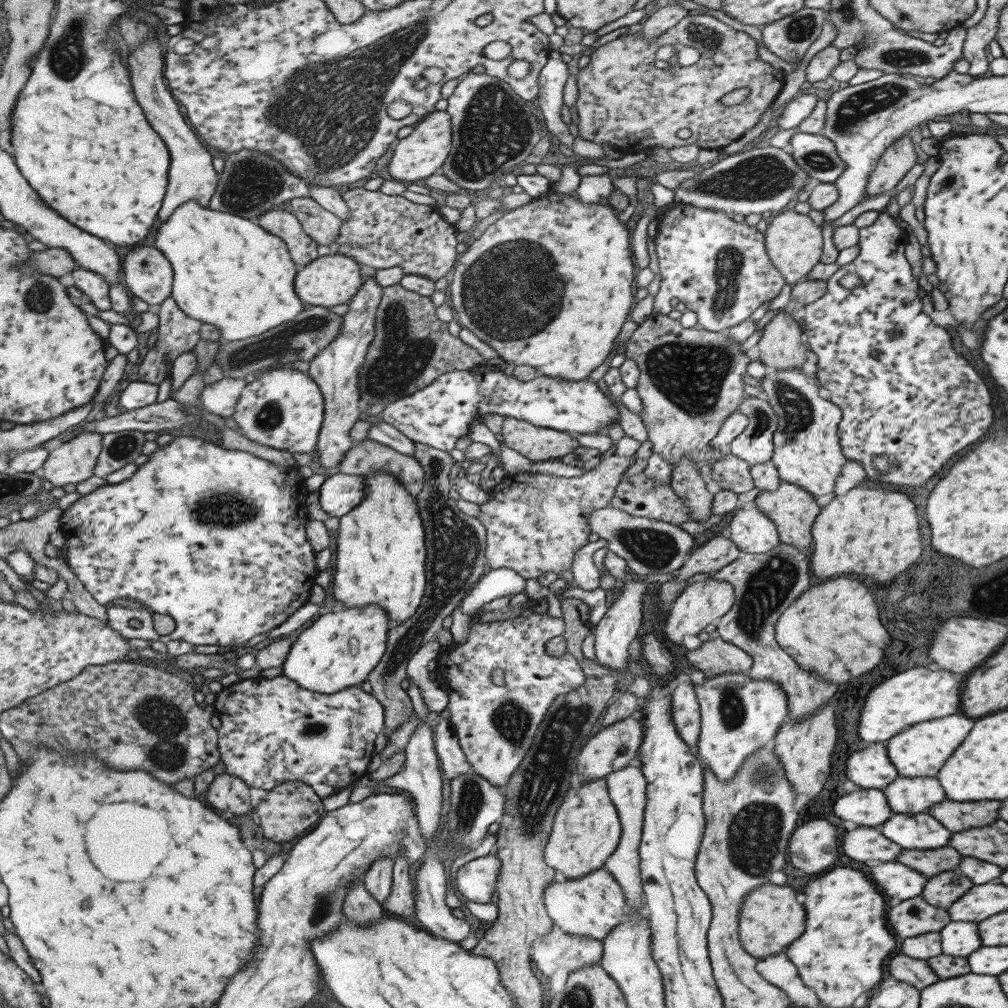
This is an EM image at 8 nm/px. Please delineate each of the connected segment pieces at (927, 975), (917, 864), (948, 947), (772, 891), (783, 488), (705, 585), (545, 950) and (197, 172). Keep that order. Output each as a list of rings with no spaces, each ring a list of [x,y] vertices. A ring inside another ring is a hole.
[[[897,952],[889,960],[887,968],[889,968],[889,974],[895,980],[911,984],[918,991],[937,980],[937,976],[927,968],[927,964],[923,960],[909,958],[909,956],[901,954],[901,952]]]
[[[935,848],[935,850],[901,850],[895,858],[899,864],[909,866],[921,876],[933,876],[943,870],[953,870],[959,864],[959,854],[953,848]]]
[[[949,922],[941,928],[941,950],[947,956],[967,956],[979,948],[979,938],[973,922]]]
[[[763,883],[747,893],[738,911],[737,936],[741,948],[755,959],[781,952],[791,940],[803,932],[803,908],[795,900],[795,892],[785,885]]]
[[[780,481],[777,489],[767,491],[767,489],[760,490],[752,501],[752,504],[763,513],[767,518],[773,521],[778,540],[785,543],[795,545],[795,547],[810,549],[811,540],[811,526],[820,508],[815,503],[815,497],[805,489],[790,484],[789,482]]]
[[[713,573],[709,574],[705,580],[691,582],[685,585],[679,595],[673,599],[669,610],[667,610],[665,626],[660,634],[666,642],[681,647],[682,638],[685,635],[695,636],[701,630],[703,631],[707,624],[715,623],[731,608],[733,601],[733,585],[723,579],[715,579]]]
[[[557,926],[552,928],[542,936],[538,936],[536,940],[531,943],[530,958],[535,963],[535,966],[543,975],[549,977],[559,967],[567,966],[568,971],[572,972],[581,966],[588,966],[588,964],[598,964],[601,953],[603,953],[602,941],[595,938],[588,938],[587,936],[572,936],[562,932]]]
[[[157,37],[145,39],[139,46],[135,46],[129,51],[127,64],[135,100],[141,104],[143,114],[147,116],[147,122],[151,124],[153,131],[161,136],[169,153],[167,188],[156,216],[162,223],[179,205],[189,200],[195,200],[203,207],[207,206],[215,190],[218,174],[215,173],[211,165],[211,154],[202,142],[198,142],[195,134],[189,129],[189,125],[185,124],[183,116],[178,110],[177,102],[163,86],[164,57],[161,57],[161,42]]]

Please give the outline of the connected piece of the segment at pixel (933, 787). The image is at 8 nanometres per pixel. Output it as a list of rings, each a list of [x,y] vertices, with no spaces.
[[[897,776],[895,780],[887,784],[887,788],[883,787],[883,796],[885,796],[891,812],[915,812],[915,810],[925,812],[929,806],[943,800],[943,790],[935,778],[903,778],[903,776]]]

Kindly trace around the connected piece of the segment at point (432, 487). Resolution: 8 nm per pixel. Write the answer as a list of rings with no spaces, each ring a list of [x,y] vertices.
[[[412,442],[412,444],[414,447],[412,457],[423,469],[423,485],[421,491],[415,496],[415,505],[417,505],[417,513],[419,513],[425,536],[424,575],[427,581],[425,581],[421,603],[415,609],[415,613],[406,621],[401,621],[399,625],[391,625],[387,631],[385,650],[366,678],[371,686],[370,694],[383,707],[383,728],[385,728],[387,743],[389,743],[391,731],[395,731],[401,723],[405,723],[412,712],[411,701],[402,687],[406,678],[407,660],[426,642],[435,640],[441,649],[452,644],[451,633],[449,629],[441,627],[441,622],[445,616],[451,614],[455,606],[460,604],[467,591],[483,574],[483,566],[486,564],[485,527],[479,519],[458,510],[453,498],[449,497],[449,470],[454,464],[450,454],[419,442]]]

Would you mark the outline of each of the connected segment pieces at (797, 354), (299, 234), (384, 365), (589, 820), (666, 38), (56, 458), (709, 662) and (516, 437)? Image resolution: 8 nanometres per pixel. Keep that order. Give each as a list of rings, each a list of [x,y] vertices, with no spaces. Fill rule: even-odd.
[[[783,310],[765,324],[756,345],[759,350],[758,360],[767,370],[799,369],[808,352],[800,322]]]
[[[280,207],[271,208],[253,220],[268,233],[283,240],[290,258],[297,268],[301,268],[317,258],[318,244],[301,230],[301,226],[293,214]]]
[[[395,284],[382,287],[374,314],[374,337],[357,372],[361,410],[376,402],[390,403],[431,384],[435,377],[486,364],[475,349],[451,336],[447,324],[435,316],[430,296],[421,296]]]
[[[604,777],[579,785],[577,790],[570,787],[565,791],[561,804],[555,811],[551,832],[543,847],[545,864],[567,879],[581,877],[605,863],[615,850],[620,837],[620,822],[617,811],[607,794]]]
[[[686,15],[655,40],[647,42],[637,27],[597,47],[589,55],[589,62],[585,68],[579,70],[575,77],[577,98],[574,105],[579,136],[596,144],[606,142],[621,154],[633,151],[647,152],[659,146],[665,150],[685,145],[721,150],[754,126],[784,85],[783,74],[775,70],[771,64],[759,59],[755,43],[756,41],[747,33],[734,30],[713,16]],[[665,44],[676,44],[680,48],[690,46],[697,50],[699,59],[686,68],[680,66],[672,72],[659,70],[655,68],[653,60],[657,48]],[[739,88],[750,89],[743,101],[732,106],[723,106],[720,103],[723,94]]]
[[[82,433],[51,450],[43,462],[42,477],[61,488],[88,479],[100,452],[100,439],[99,434]]]
[[[721,637],[713,640],[708,639],[707,641],[703,641],[699,645],[699,648],[688,650],[685,655],[685,660],[688,660],[695,669],[703,672],[705,677],[715,677],[723,673],[748,674],[748,670],[752,665],[751,657],[743,649],[739,649],[739,647],[724,641]]]
[[[508,417],[503,418],[500,432],[503,436],[502,444],[531,462],[562,458],[567,460],[579,446],[568,433],[535,427],[528,422]]]

